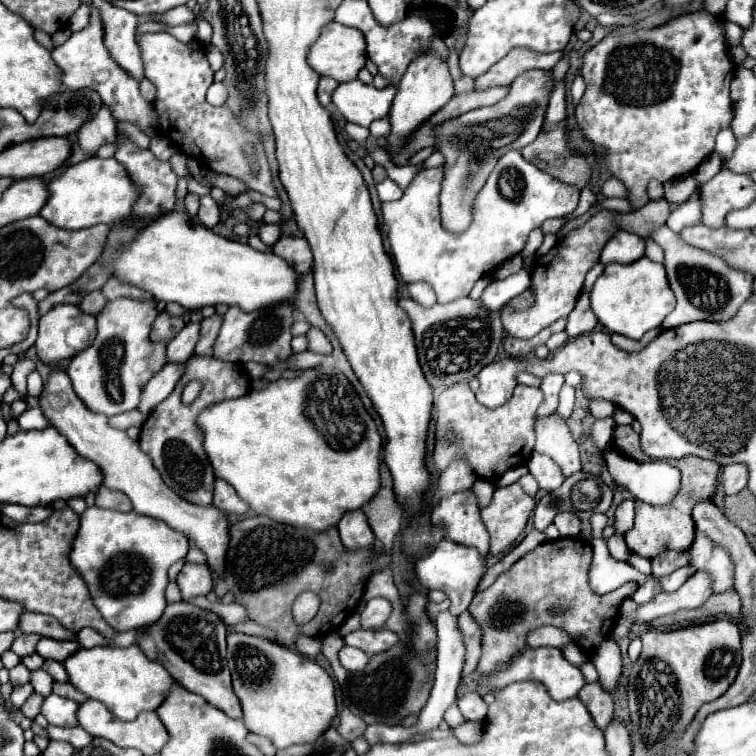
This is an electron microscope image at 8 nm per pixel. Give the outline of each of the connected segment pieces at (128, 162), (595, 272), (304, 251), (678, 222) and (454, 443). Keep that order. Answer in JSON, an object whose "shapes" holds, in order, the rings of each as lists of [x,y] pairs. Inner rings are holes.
{"shapes":[[[[117,132],[117,150],[115,160],[125,166],[129,176],[135,180],[135,184],[141,188],[141,198],[133,206],[133,216],[139,218],[157,218],[159,214],[167,214],[175,206],[175,188],[177,188],[177,176],[171,170],[169,162],[157,160],[151,152],[139,148],[135,142],[131,142],[125,134]]],[[[598,261],[593,268],[587,273],[585,282],[583,285],[583,291],[589,293],[597,280],[597,278],[603,273],[604,266]]],[[[283,236],[275,242],[273,252],[283,258],[295,272],[309,272],[313,266],[313,254],[305,238],[297,236]]],[[[693,196],[687,202],[683,202],[681,206],[677,206],[667,220],[667,226],[673,232],[681,232],[683,228],[695,226],[695,224],[701,224],[701,200],[699,200],[699,196]]],[[[467,382],[449,386],[437,398],[439,432],[435,434],[433,450],[435,468],[443,472],[451,460],[465,458],[479,478],[495,480],[507,468],[527,464],[535,446],[535,414],[541,402],[543,402],[541,390],[519,384],[515,388],[513,398],[505,406],[491,410],[475,400],[475,394],[471,392]]]]}

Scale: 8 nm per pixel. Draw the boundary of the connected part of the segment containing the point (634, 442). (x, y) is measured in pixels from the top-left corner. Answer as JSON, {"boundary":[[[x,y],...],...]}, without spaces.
{"boundary":[[[615,426],[613,432],[613,444],[611,444],[619,454],[625,458],[633,458],[637,462],[647,462],[649,458],[643,454],[639,446],[639,434],[633,432],[631,426]]]}

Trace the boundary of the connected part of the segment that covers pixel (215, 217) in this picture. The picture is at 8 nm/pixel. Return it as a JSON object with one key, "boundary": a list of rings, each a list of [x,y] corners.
{"boundary":[[[203,196],[201,198],[201,208],[199,208],[199,214],[197,214],[197,220],[207,226],[207,228],[213,228],[219,224],[219,206],[217,202],[211,198],[211,196]]]}

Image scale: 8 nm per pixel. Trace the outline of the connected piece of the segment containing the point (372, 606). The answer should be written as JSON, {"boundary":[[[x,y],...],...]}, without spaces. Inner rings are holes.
{"boundary":[[[373,598],[365,604],[361,612],[361,624],[363,628],[379,628],[387,622],[391,614],[391,602],[387,598]]]}

